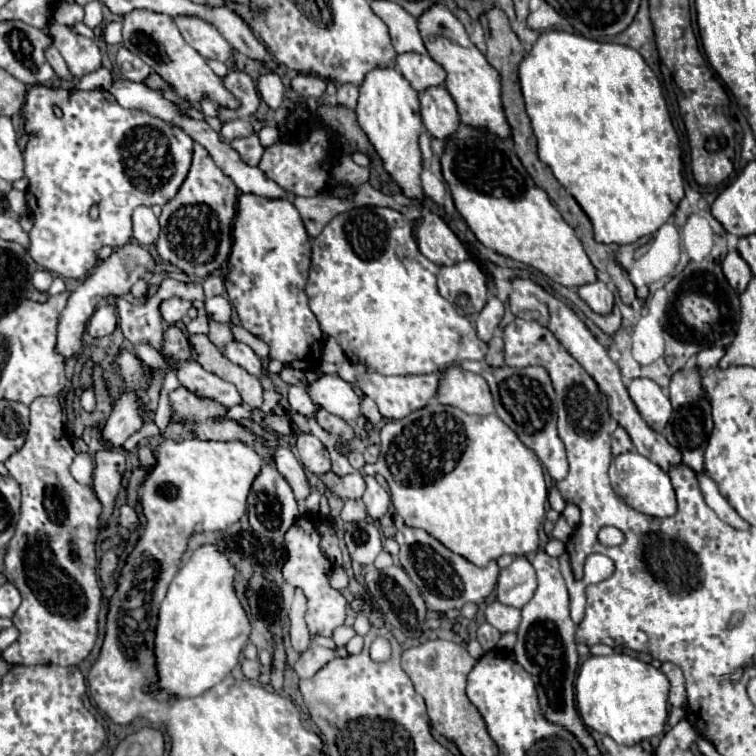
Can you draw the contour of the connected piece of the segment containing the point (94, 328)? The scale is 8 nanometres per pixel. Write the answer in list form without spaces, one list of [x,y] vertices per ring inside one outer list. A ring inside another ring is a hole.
[[[108,303],[108,307],[98,307],[86,325],[86,333],[90,337],[104,337],[110,335],[114,329],[116,329],[116,309],[112,303]]]

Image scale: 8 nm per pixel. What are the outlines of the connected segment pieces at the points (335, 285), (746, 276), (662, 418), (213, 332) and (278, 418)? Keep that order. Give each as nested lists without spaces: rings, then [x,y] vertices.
[[[354,207],[352,211],[336,215],[324,227],[324,231],[318,237],[314,237],[314,241],[312,241],[312,265],[310,265],[310,277],[308,277],[308,285],[306,285],[306,295],[310,299],[310,309],[316,315],[322,331],[338,341],[338,345],[342,347],[342,351],[346,353],[346,357],[352,363],[364,363],[366,371],[378,371],[382,375],[424,375],[424,373],[442,371],[452,361],[464,361],[464,359],[484,361],[488,345],[478,339],[476,329],[470,325],[470,321],[466,317],[462,317],[452,307],[452,303],[448,303],[438,293],[436,273],[438,273],[438,267],[432,261],[424,259],[424,255],[420,255],[420,249],[416,247],[416,241],[412,237],[412,223],[402,213],[398,213],[394,209],[388,209],[388,207]]]
[[[728,253],[726,259],[722,261],[722,269],[724,269],[724,275],[730,283],[730,287],[736,291],[736,293],[742,293],[744,287],[748,287],[750,279],[752,279],[752,271],[748,267],[748,263],[740,257],[740,253]]]
[[[642,377],[642,379],[632,379],[628,393],[636,403],[644,421],[654,431],[662,431],[672,415],[672,405],[666,391],[660,385],[656,385],[652,379]]]
[[[210,321],[210,333],[208,333],[208,337],[210,337],[210,341],[218,349],[224,349],[224,345],[234,339],[232,333],[230,333],[230,327],[224,325],[224,323],[218,323],[218,321]]]
[[[268,415],[260,427],[266,427],[266,425],[268,425],[276,435],[280,435],[280,437],[284,437],[284,439],[286,439],[288,435],[292,435],[292,425],[290,425],[288,415]]]

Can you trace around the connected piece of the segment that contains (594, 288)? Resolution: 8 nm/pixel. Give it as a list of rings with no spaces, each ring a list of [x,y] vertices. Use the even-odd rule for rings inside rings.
[[[596,281],[596,283],[590,283],[590,285],[578,287],[578,295],[598,315],[608,315],[612,311],[612,307],[614,307],[614,295],[608,289],[608,285],[602,283],[602,281]]]

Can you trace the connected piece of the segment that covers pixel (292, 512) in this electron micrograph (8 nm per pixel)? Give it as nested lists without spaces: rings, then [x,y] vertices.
[[[264,465],[260,475],[256,477],[252,491],[248,495],[248,517],[250,517],[250,525],[254,529],[254,533],[258,535],[258,539],[268,539],[270,543],[282,543],[284,541],[284,533],[296,523],[298,519],[298,507],[296,507],[296,499],[292,493],[292,487],[288,485],[288,481],[276,471],[274,465]]]

